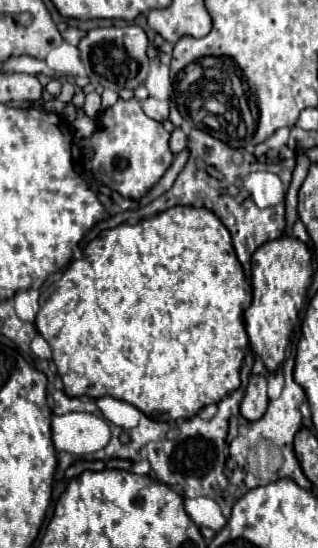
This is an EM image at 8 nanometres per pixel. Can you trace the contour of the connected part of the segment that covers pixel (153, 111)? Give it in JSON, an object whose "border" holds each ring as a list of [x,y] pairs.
{"border":[[[147,97],[145,101],[141,101],[141,107],[145,111],[145,115],[149,115],[155,121],[165,121],[169,117],[169,103],[167,101],[157,101]]]}

